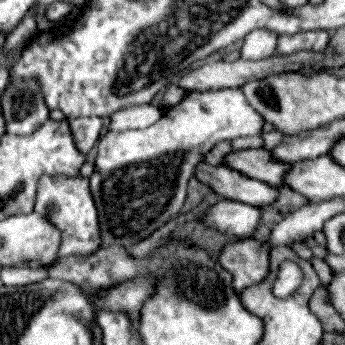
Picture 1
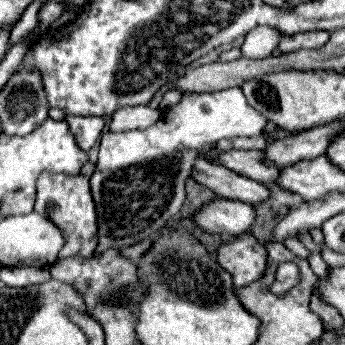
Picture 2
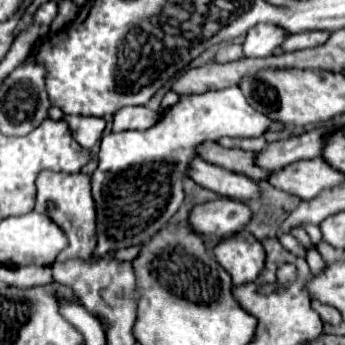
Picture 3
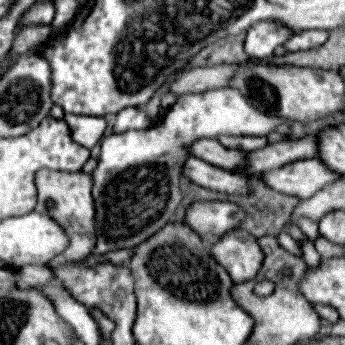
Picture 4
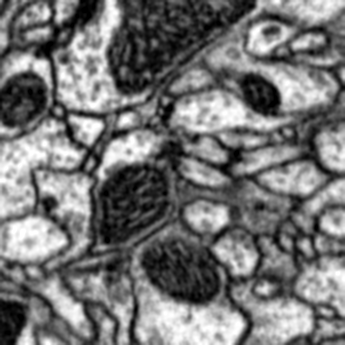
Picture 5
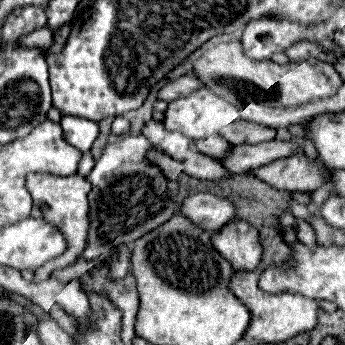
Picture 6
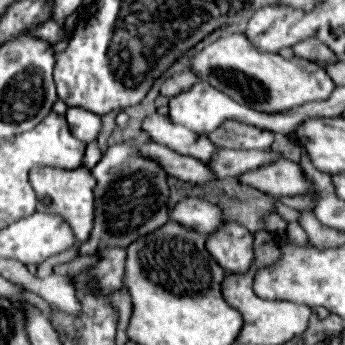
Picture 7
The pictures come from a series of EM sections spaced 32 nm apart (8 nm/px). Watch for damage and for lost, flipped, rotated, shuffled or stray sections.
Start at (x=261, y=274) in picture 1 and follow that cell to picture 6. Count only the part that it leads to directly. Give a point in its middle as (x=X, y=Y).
(x=239, y=242)

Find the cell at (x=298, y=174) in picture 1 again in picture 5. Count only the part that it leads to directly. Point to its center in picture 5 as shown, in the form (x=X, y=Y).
(x=301, y=179)

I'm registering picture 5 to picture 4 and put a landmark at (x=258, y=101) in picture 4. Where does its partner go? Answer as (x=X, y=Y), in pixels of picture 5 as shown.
(x=258, y=101)

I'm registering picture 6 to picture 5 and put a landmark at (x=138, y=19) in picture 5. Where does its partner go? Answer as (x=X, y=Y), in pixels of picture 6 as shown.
(x=133, y=24)

